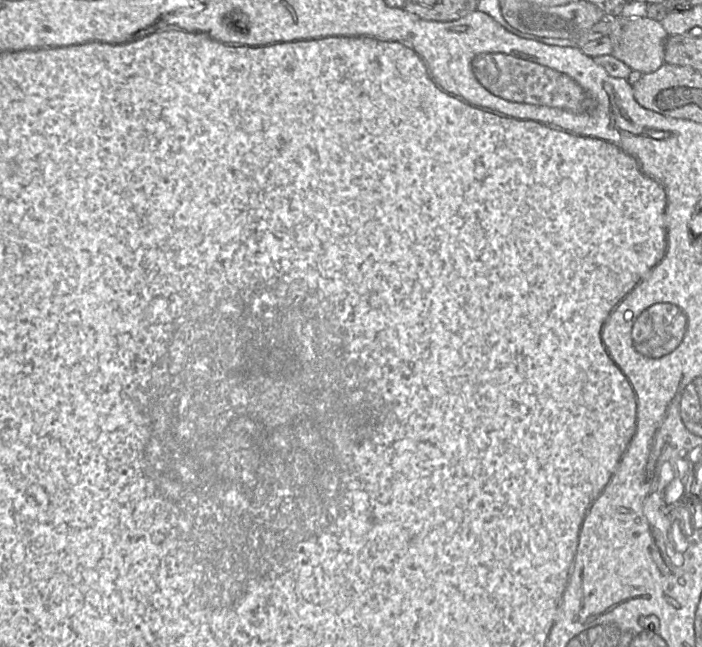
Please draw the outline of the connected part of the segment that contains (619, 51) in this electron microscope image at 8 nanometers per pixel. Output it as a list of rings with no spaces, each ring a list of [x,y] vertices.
[[[623,17],[610,18],[610,34],[612,56],[625,63],[634,71],[643,75],[655,72],[664,62],[664,47],[668,33],[660,22],[644,18],[626,19]]]

